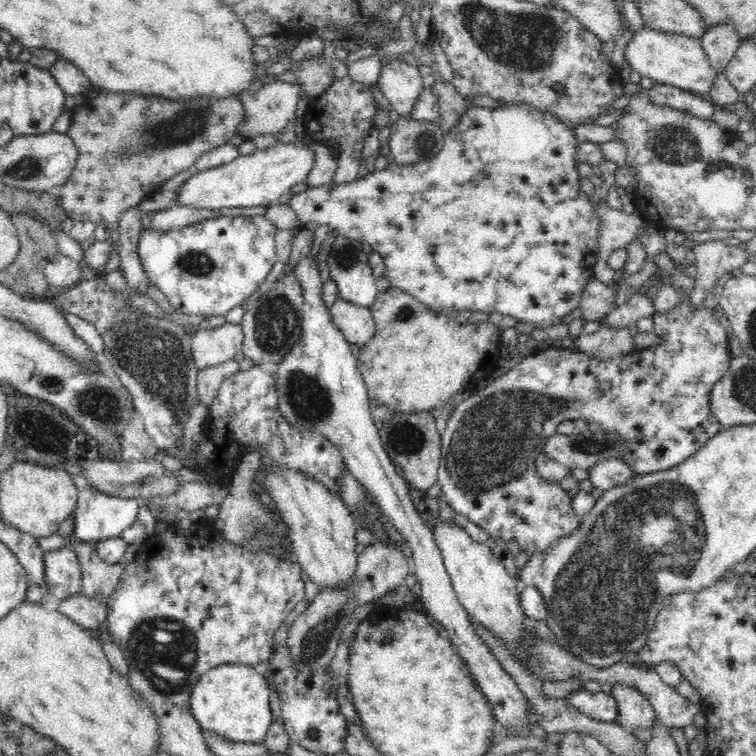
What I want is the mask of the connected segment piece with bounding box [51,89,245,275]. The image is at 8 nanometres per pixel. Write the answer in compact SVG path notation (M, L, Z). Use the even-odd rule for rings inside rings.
M100 89L98 96L90 100L90 108L78 110L78 116L72 114L72 125L66 135L70 135L78 149L76 168L67 184L51 193L57 196L58 203L64 207L64 213L73 221L92 221L108 228L114 252L97 273L106 275L119 268L121 258L117 228L121 214L126 209L139 205L143 198L152 197L167 180L174 178L182 170L192 169L202 154L216 146L226 144L233 136L239 134L238 128L245 120L245 109L236 97L196 96L192 100L188 99L188 101L170 101L161 96L114 93ZM216 124L220 124L220 132L212 130L212 126Z

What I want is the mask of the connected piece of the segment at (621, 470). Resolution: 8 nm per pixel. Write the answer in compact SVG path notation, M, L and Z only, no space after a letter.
M606 458L588 470L589 480L600 490L610 490L624 482L630 482L637 472L622 459Z

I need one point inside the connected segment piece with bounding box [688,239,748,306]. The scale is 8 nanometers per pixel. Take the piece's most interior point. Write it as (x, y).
(715, 259)

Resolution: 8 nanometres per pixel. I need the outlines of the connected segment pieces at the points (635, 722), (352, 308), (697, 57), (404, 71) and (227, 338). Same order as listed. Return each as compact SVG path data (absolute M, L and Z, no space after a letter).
M616 683L611 689L611 695L618 703L616 724L622 725L626 730L630 732L636 728L651 730L658 721L648 697L636 687L626 685L626 683Z
M338 296L332 308L329 308L329 313L334 325L350 344L360 347L366 342L372 342L377 329L369 308L356 306Z
M647 26L637 30L628 43L625 57L628 65L640 76L653 79L658 83L677 87L680 90L701 96L709 94L718 76L702 47L701 40L684 34L664 33Z
M393 59L381 69L381 78L376 86L390 101L392 110L401 116L408 116L425 90L422 70L404 61Z
M226 323L211 330L200 330L192 336L191 351L198 370L232 360L244 342L241 324Z

